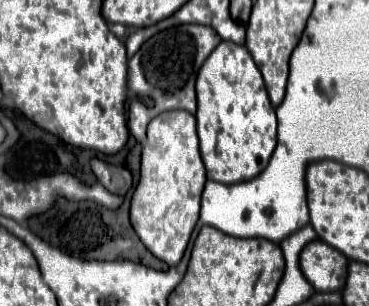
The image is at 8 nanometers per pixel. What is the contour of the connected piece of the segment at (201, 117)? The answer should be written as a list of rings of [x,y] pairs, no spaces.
[[[220,42],[198,72],[196,94],[200,154],[208,180],[236,184],[260,174],[276,148],[276,112],[250,52],[240,44]]]

